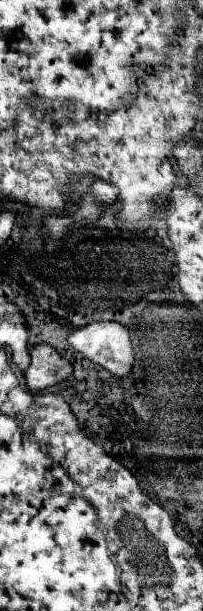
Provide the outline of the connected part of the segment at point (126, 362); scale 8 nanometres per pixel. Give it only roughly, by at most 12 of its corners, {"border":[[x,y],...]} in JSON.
{"border":[[91,322],[69,334],[85,358],[123,378],[135,352],[129,330]]}

